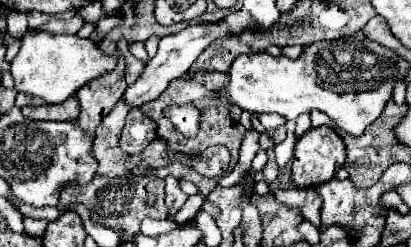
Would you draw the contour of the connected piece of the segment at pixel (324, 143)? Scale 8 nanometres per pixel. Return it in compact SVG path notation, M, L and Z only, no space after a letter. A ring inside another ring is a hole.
M322 125L308 129L294 147L292 179L296 187L316 187L336 175L336 167L344 165L346 151L340 135Z

